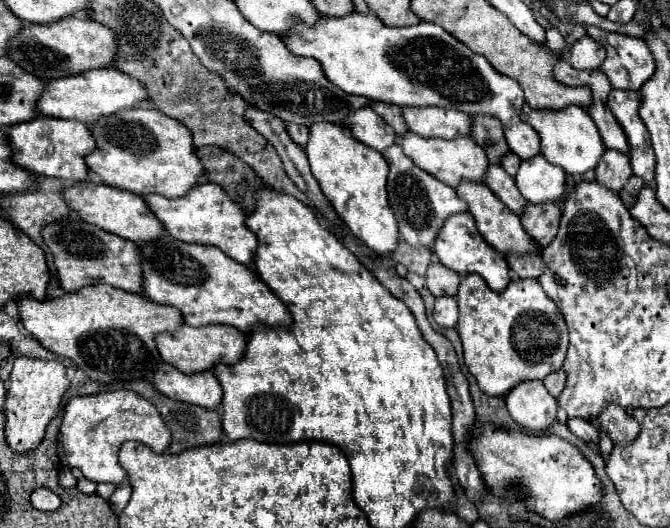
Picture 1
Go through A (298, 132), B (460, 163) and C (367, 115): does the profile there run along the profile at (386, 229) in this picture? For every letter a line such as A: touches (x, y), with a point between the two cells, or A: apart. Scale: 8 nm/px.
A: touches (308, 136)
B: apart
C: touches (358, 139)

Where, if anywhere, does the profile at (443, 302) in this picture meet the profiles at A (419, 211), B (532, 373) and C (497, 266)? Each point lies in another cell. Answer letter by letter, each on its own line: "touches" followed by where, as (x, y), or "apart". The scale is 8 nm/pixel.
A: apart
B: touches (458, 311)
C: apart

